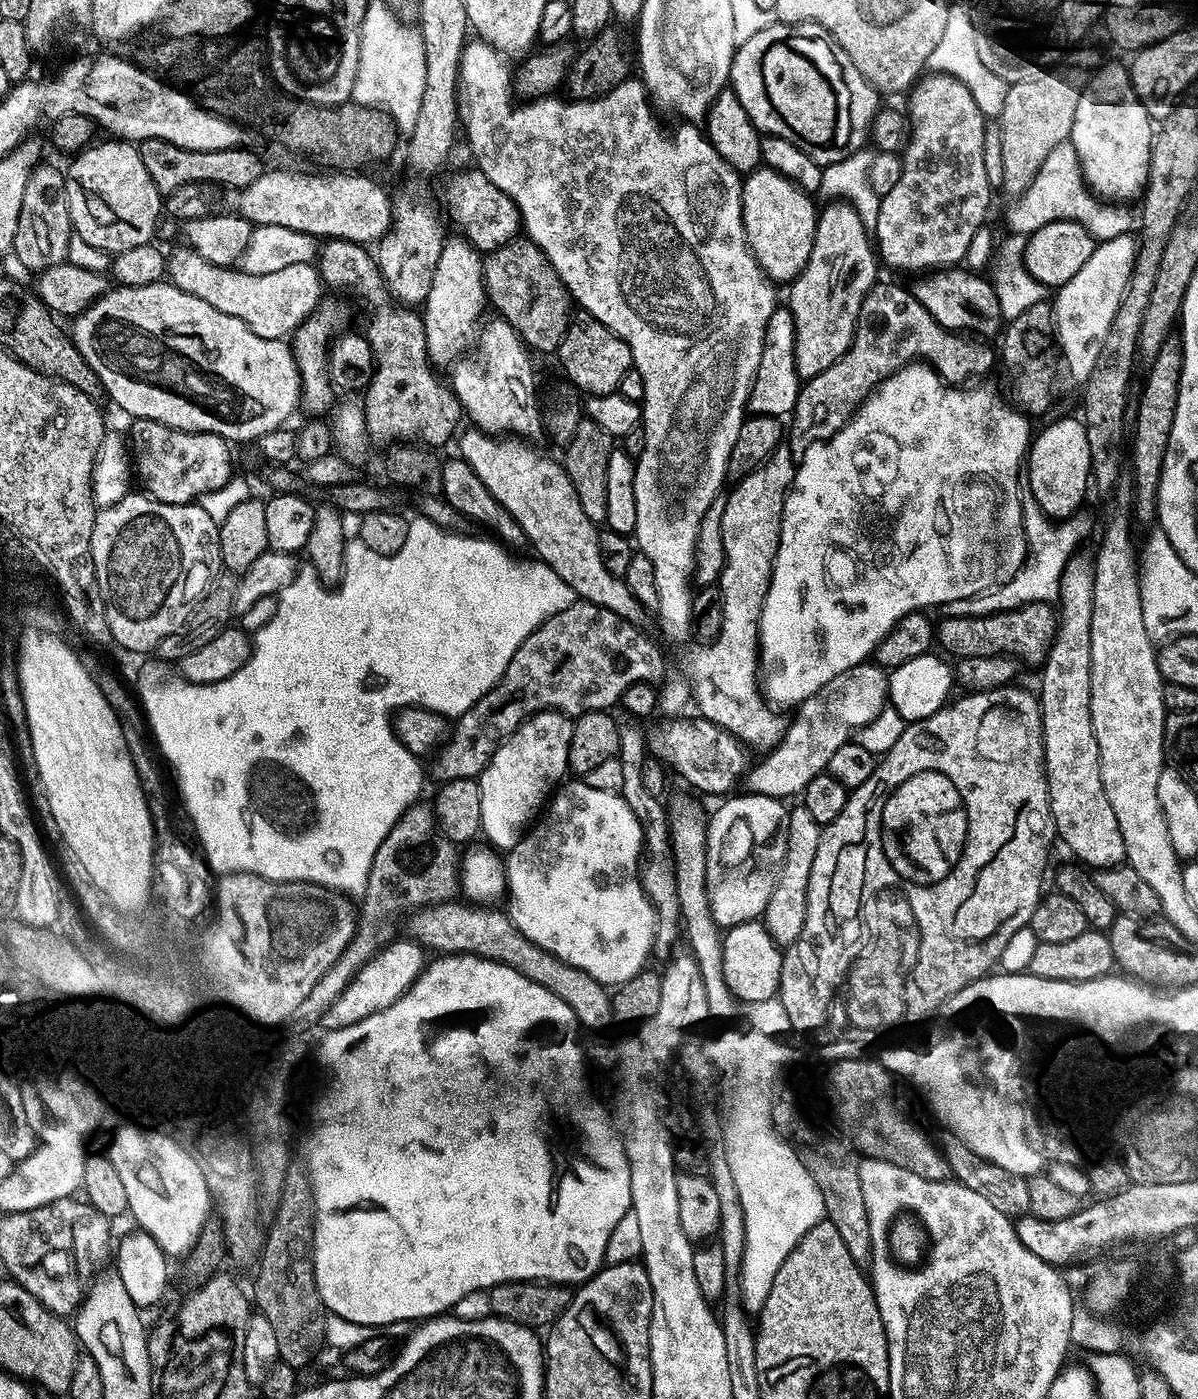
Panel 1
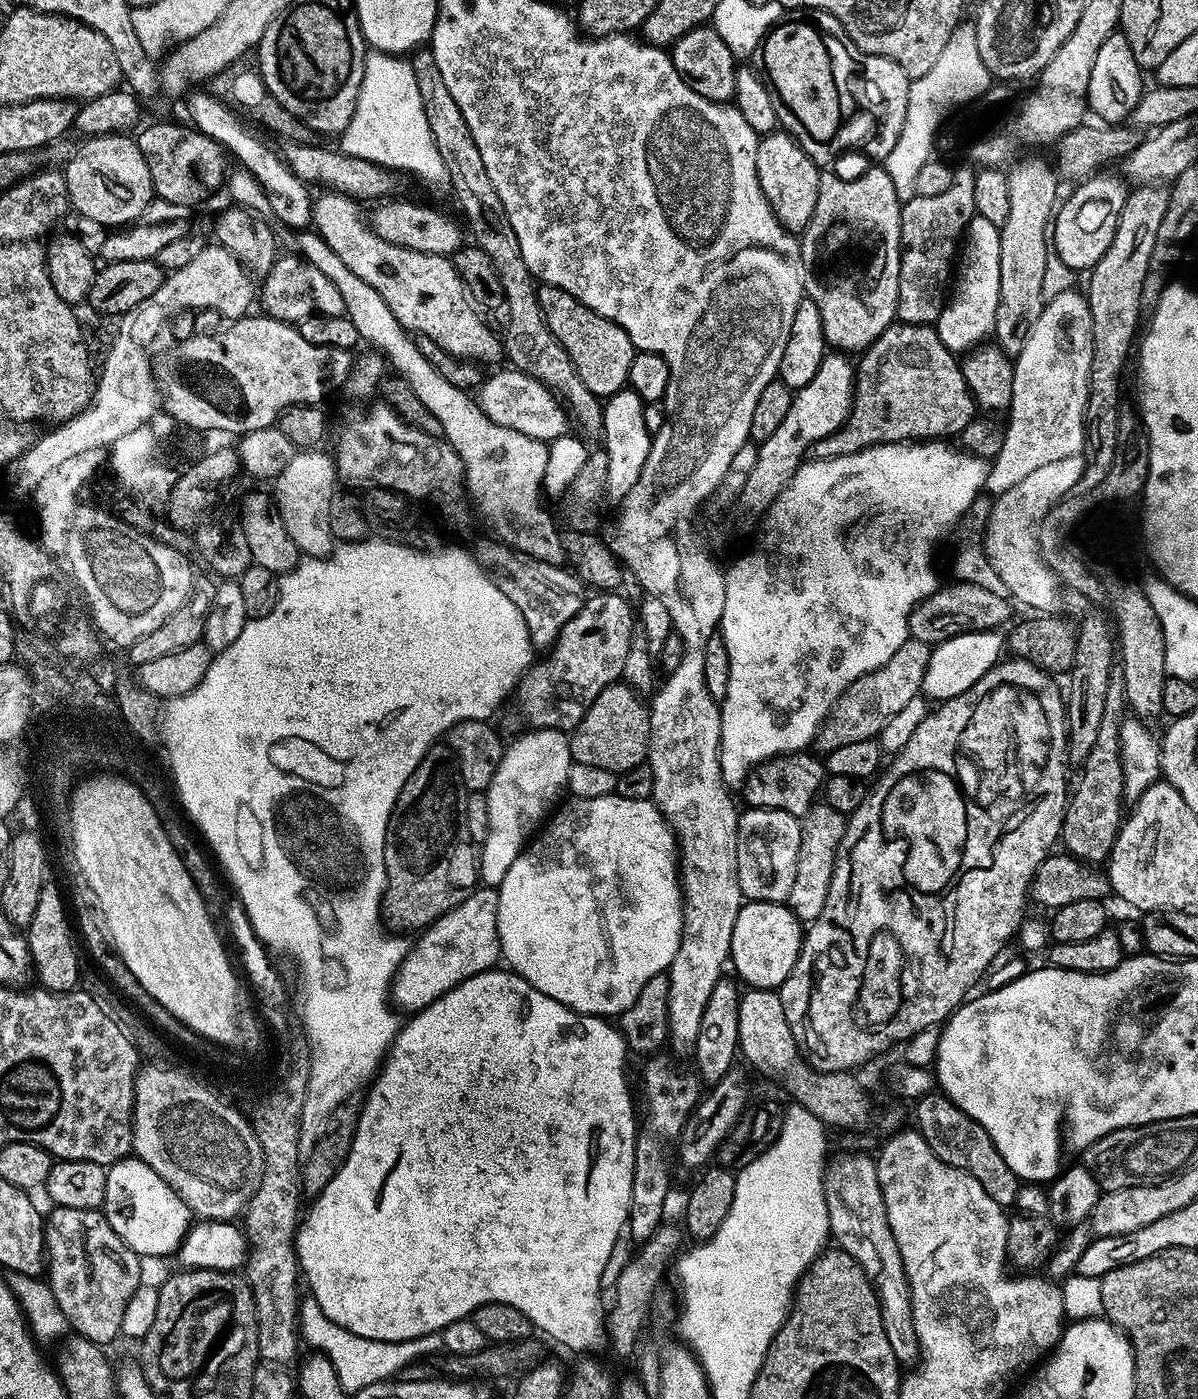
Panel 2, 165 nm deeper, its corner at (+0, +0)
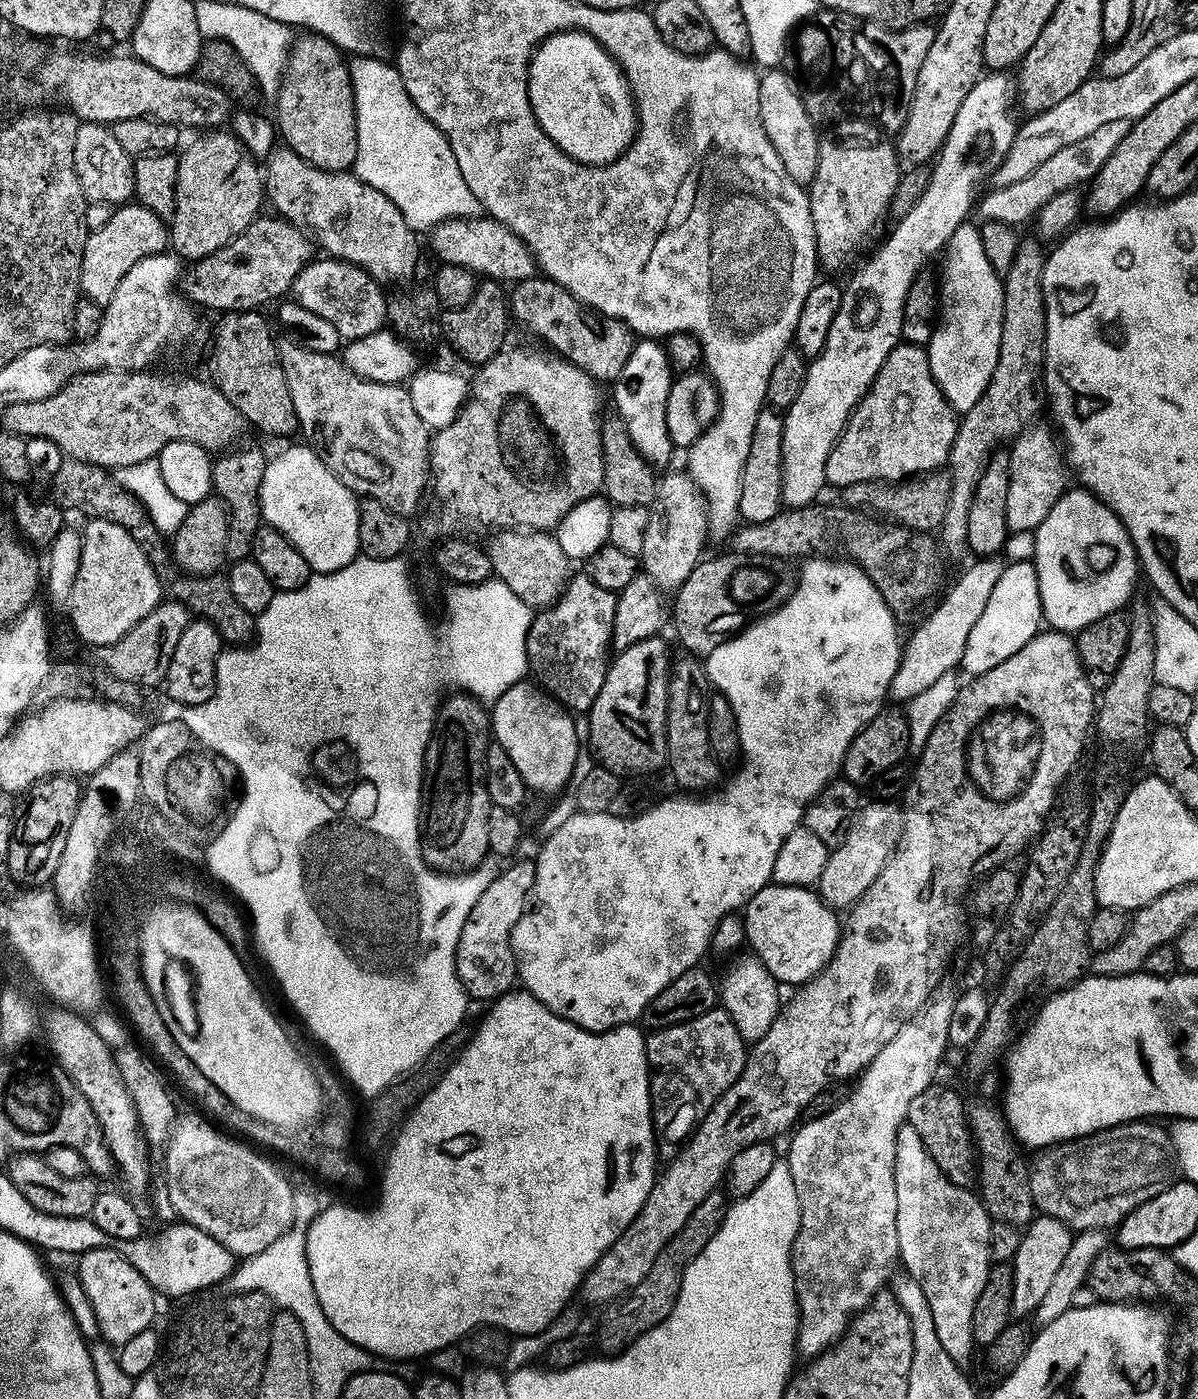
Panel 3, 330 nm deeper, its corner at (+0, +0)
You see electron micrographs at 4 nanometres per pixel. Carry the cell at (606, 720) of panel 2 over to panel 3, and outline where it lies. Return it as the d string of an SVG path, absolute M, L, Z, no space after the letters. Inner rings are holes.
M654 635L639 640L634 646L619 649L611 657L598 698L594 698L592 708L586 713L589 724L587 747L595 757L595 763L619 778L644 776L647 772L663 769L668 763L668 682L674 655L668 649L667 642L660 639L659 635Z

